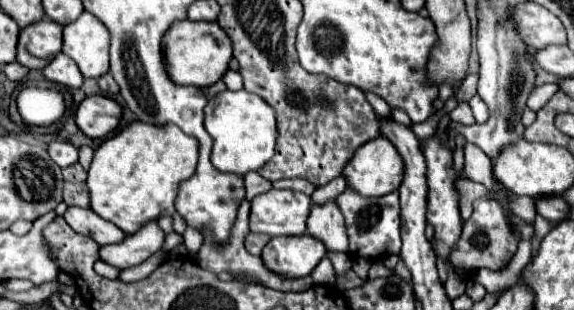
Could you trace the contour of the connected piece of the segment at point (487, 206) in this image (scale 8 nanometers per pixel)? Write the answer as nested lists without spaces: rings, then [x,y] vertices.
[[[485,197],[481,201],[475,201],[473,215],[469,221],[463,223],[461,239],[453,249],[455,265],[463,267],[469,275],[481,267],[499,271],[507,263],[507,259],[513,257],[515,251],[517,251],[517,237],[513,235],[509,223],[507,223],[505,211],[497,205],[497,201],[493,197]]]

